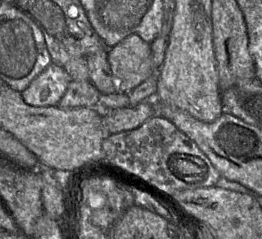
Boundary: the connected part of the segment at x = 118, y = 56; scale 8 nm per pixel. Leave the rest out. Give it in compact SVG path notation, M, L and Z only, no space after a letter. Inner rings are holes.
M136 34L129 35L109 48L107 59L117 79L117 92L129 93L158 73L154 70L151 45Z

